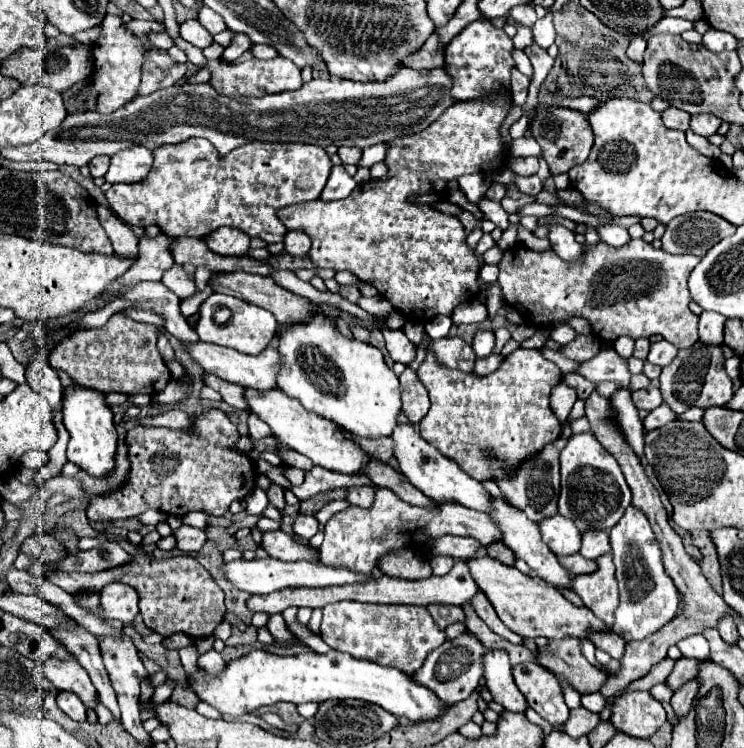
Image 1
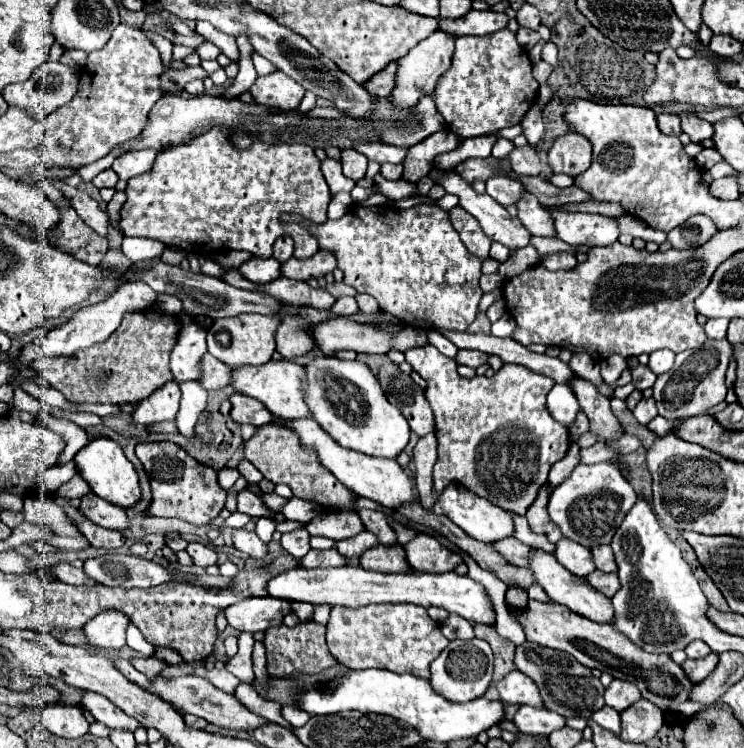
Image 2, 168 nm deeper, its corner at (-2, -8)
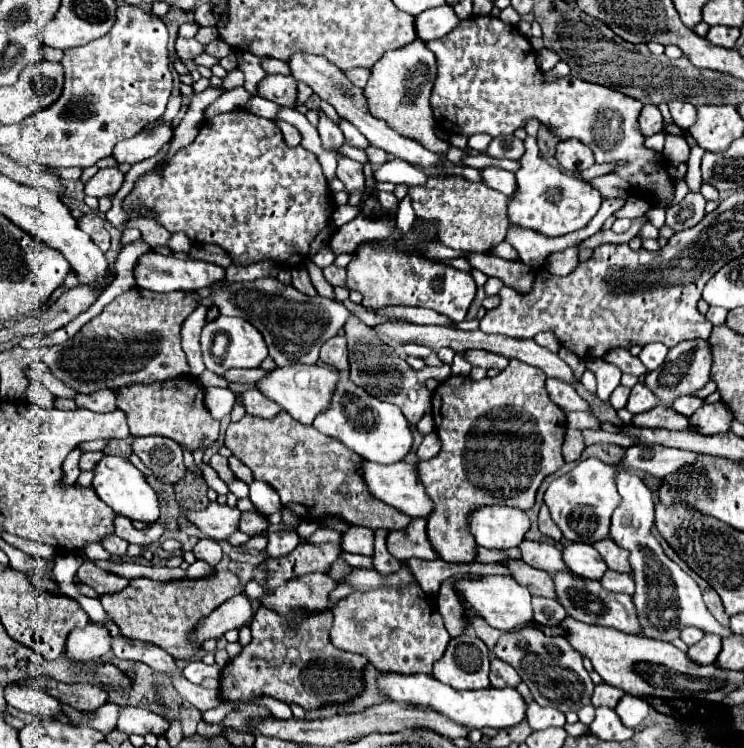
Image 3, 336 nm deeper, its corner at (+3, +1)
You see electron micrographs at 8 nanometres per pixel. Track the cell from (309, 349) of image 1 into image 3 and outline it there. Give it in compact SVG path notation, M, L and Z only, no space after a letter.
M342 374L340 384L334 390L330 408L314 420L314 428L326 436L338 438L358 456L378 464L394 464L398 460L404 460L414 442L410 424L404 418L402 410L394 404L386 404L370 396L364 388L350 382L346 374Z

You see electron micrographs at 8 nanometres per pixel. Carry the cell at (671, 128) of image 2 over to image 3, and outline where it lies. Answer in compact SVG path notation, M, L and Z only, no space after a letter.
M648 104L642 108L642 114L638 116L638 126L642 130L644 136L652 136L658 134L662 130L662 114L654 104Z

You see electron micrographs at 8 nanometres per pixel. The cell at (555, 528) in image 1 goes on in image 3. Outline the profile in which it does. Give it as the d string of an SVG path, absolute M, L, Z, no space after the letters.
M568 544L564 550L564 562L572 574L586 578L586 580L602 580L602 574L608 570L602 556L590 544Z

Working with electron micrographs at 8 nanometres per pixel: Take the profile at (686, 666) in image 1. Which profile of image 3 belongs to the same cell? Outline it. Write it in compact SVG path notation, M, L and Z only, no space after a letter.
M704 634L700 642L690 646L688 658L698 664L712 664L718 658L718 650L722 650L722 638L716 634Z

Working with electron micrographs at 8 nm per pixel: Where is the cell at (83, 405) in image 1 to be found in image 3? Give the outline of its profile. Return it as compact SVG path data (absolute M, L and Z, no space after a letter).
M104 456L104 460L94 468L92 486L98 494L98 498L102 502L106 502L118 516L126 516L130 520L140 520L144 524L154 524L160 518L160 504L158 504L156 492L146 482L144 474L124 458Z

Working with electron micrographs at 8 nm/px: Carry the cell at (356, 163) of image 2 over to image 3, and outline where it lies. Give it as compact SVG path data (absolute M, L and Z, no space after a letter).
M338 158L336 178L342 180L346 194L364 192L366 190L366 176L362 172L362 164L360 162L354 162L350 158Z

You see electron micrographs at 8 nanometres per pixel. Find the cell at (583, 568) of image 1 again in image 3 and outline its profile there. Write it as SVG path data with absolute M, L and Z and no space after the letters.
M608 570L602 578L602 586L610 592L622 592L622 594L634 594L634 580L628 574L618 574L614 570Z

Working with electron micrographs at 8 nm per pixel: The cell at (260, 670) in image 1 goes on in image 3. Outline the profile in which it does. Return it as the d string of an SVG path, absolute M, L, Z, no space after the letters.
M384 674L378 678L380 690L384 696L388 696L394 702L410 702L410 704L426 704L432 706L436 712L446 714L448 718L456 720L458 724L464 724L468 728L496 728L504 730L510 726L516 726L526 716L526 702L520 696L516 688L484 688L484 690L466 690L458 692L442 682L438 682L434 676L428 674Z

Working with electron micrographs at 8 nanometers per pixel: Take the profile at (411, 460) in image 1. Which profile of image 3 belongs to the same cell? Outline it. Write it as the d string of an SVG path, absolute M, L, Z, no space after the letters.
M488 506L470 514L470 530L484 548L512 548L524 540L530 520L524 510L506 506Z

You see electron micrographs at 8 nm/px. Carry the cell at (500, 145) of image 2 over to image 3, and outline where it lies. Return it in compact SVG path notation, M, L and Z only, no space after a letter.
M476 134L476 136L470 136L470 138L468 138L468 146L470 146L472 150L484 152L484 150L488 148L490 140L492 140L492 138L490 138L488 134Z

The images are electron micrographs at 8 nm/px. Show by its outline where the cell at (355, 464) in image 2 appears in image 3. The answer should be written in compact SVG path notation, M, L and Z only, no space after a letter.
M366 460L366 462L362 464L360 472L362 472L362 476L364 476L366 486L370 488L370 492L372 492L378 500L382 500L382 502L386 502L386 504L398 508L400 512L408 514L410 518L428 518L430 512L434 510L434 502L428 498L424 486L422 486L422 482L420 482L420 476L418 476L418 472L416 472L416 468L414 468L412 464L406 464L406 462L376 464L376 462L368 462L368 460Z

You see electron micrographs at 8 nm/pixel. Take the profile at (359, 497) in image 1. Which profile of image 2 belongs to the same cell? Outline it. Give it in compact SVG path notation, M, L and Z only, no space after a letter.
M361 509L361 511L357 511L357 513L359 513L359 517L361 517L365 529L377 535L379 543L383 543L383 545L397 543L397 539L395 539L395 531L391 529L391 525L387 523L387 519L385 519L383 513L379 513L379 511L371 511L371 509Z

